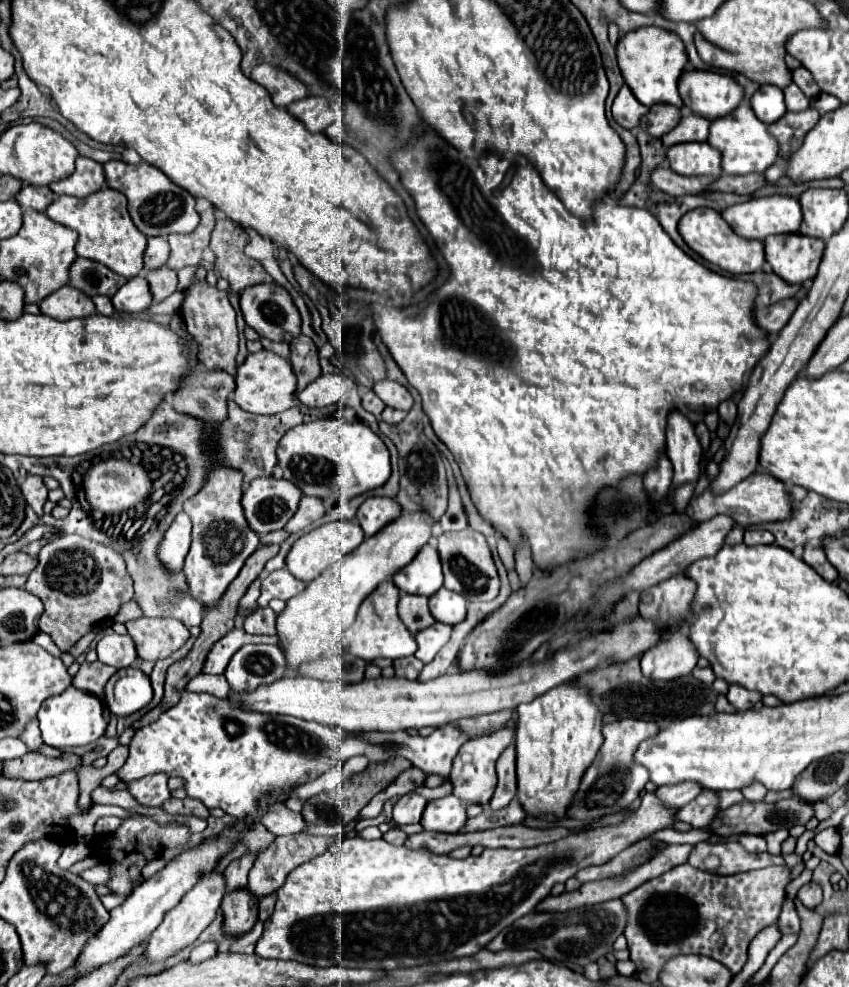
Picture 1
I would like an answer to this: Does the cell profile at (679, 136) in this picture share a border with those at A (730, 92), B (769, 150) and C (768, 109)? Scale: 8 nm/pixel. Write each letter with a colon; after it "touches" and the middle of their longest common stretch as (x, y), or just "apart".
A: touches (699, 115)
B: touches (708, 131)
C: apart

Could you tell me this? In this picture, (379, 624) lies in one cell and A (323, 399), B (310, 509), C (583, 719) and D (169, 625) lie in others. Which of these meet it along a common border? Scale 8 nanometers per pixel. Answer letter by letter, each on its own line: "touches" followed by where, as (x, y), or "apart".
A: apart
B: apart
C: apart
D: apart

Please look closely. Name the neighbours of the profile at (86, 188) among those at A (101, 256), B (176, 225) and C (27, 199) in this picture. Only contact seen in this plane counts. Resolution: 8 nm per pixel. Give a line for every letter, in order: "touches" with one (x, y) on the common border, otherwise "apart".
A: touches (80, 197)
B: touches (104, 174)
C: touches (51, 190)

